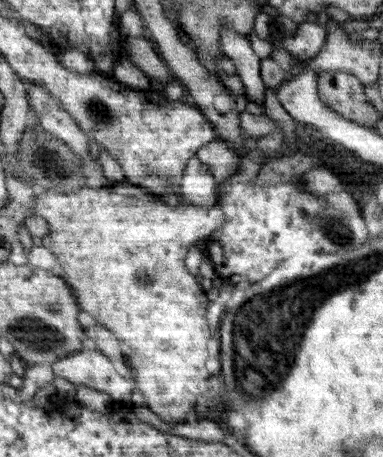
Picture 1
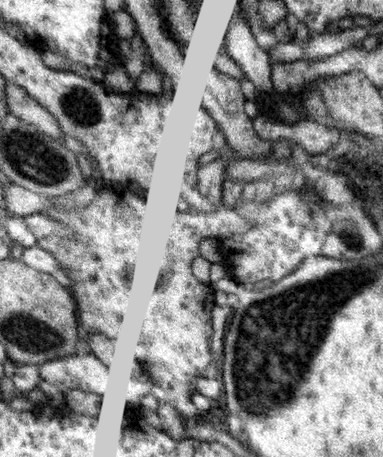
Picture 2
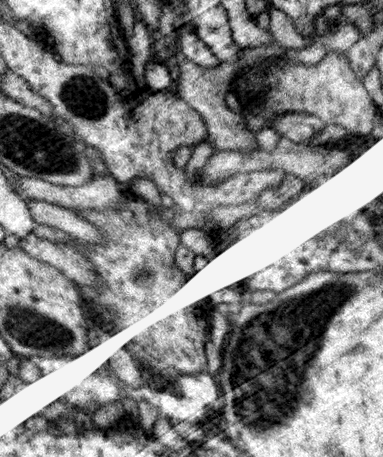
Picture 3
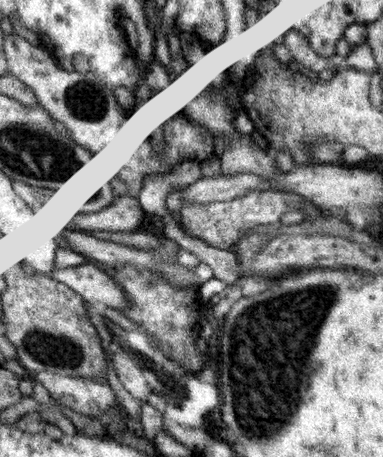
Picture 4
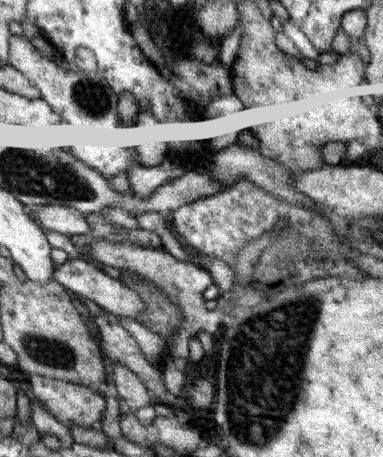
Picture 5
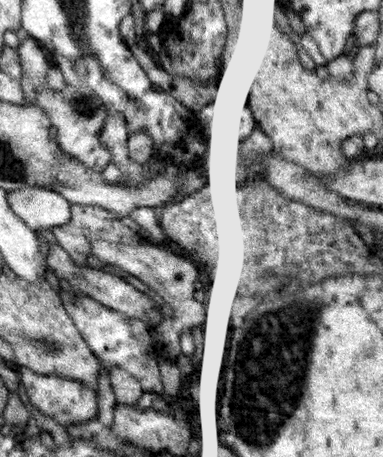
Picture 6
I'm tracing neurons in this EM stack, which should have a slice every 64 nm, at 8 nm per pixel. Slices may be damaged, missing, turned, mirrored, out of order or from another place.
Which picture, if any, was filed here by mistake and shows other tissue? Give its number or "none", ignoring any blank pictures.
none

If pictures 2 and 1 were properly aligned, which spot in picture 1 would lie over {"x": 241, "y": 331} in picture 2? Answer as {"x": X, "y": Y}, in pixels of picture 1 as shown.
{"x": 234, "y": 330}

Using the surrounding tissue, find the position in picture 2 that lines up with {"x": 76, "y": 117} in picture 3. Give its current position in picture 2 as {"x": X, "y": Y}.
{"x": 71, "y": 127}

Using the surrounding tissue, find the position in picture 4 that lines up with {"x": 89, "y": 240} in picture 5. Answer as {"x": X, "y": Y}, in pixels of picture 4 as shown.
{"x": 97, "y": 244}

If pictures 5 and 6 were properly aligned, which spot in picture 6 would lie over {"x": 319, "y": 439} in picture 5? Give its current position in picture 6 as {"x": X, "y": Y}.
{"x": 321, "y": 436}

